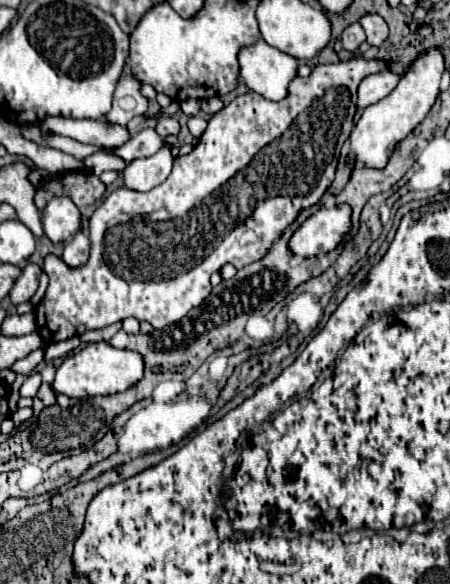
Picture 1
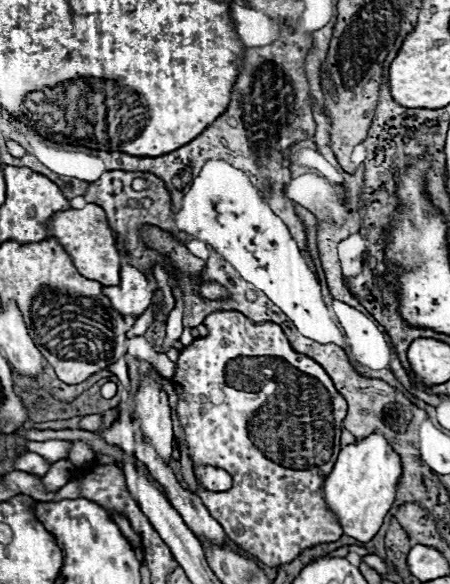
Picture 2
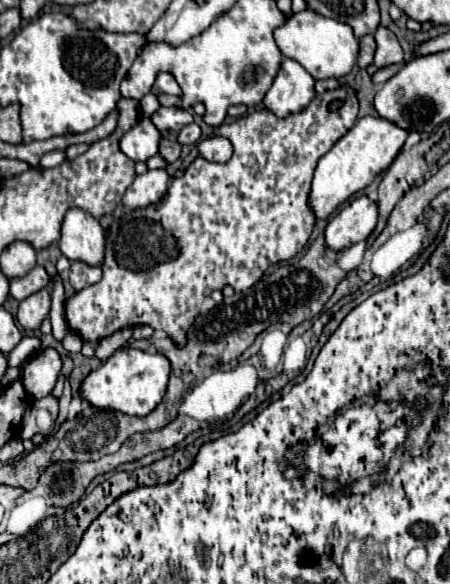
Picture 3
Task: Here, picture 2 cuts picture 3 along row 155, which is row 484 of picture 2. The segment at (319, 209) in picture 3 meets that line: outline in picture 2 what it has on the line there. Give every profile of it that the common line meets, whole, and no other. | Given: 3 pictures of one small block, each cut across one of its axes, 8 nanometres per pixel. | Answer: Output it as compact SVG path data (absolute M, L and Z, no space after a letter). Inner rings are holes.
M374 432L340 450L334 470L324 482L324 500L336 512L344 534L360 542L368 542L376 536L384 522L384 516L394 504L396 484L400 476L402 460L380 432Z

